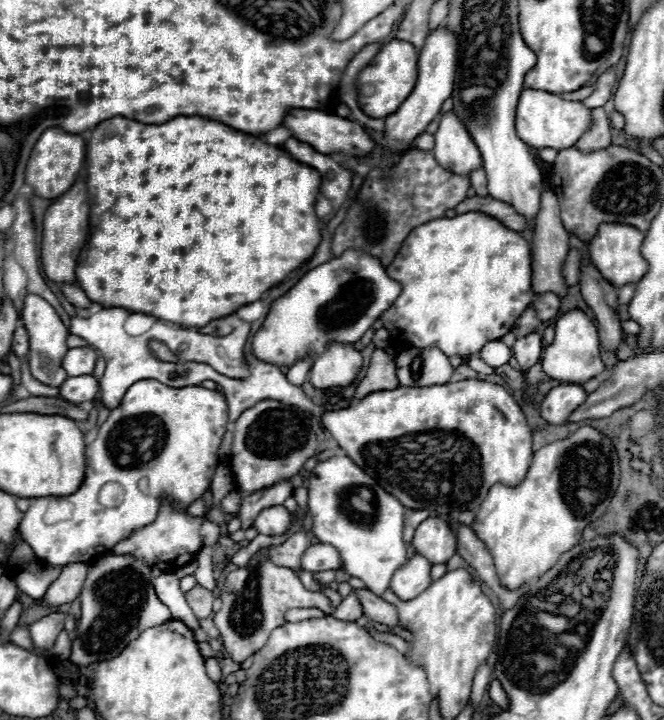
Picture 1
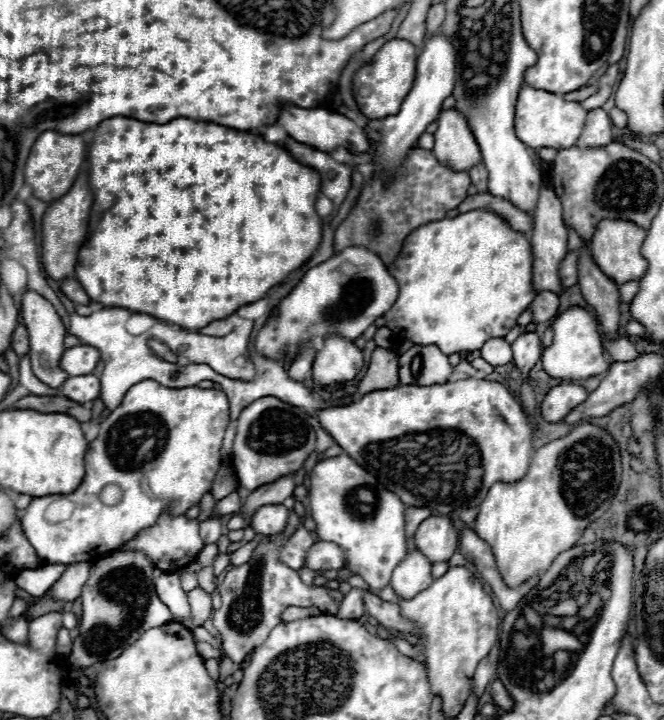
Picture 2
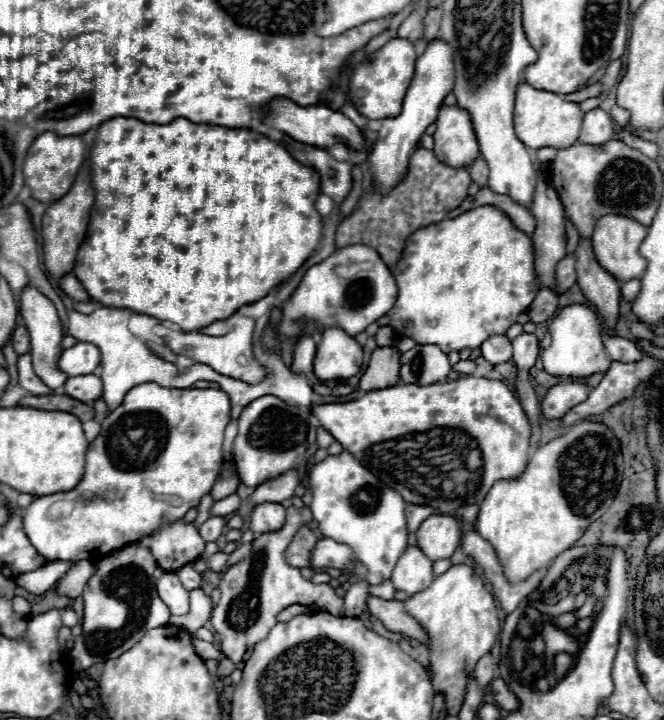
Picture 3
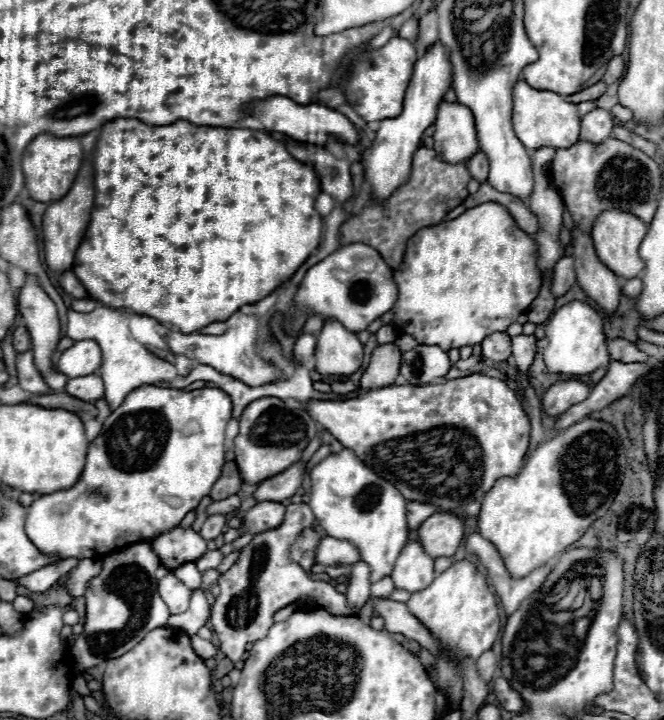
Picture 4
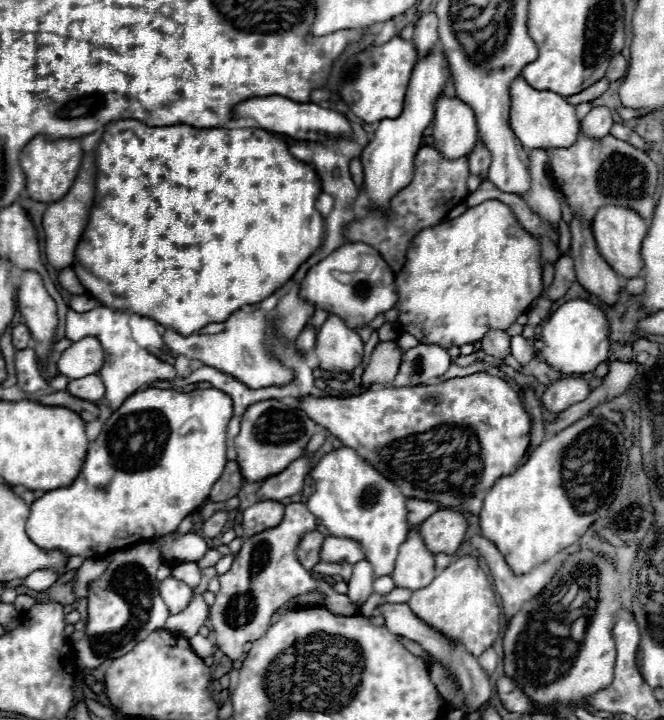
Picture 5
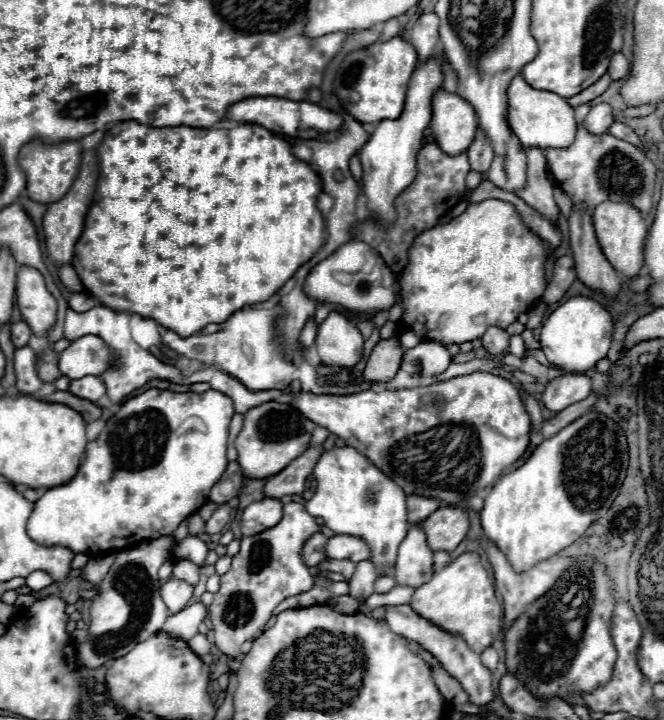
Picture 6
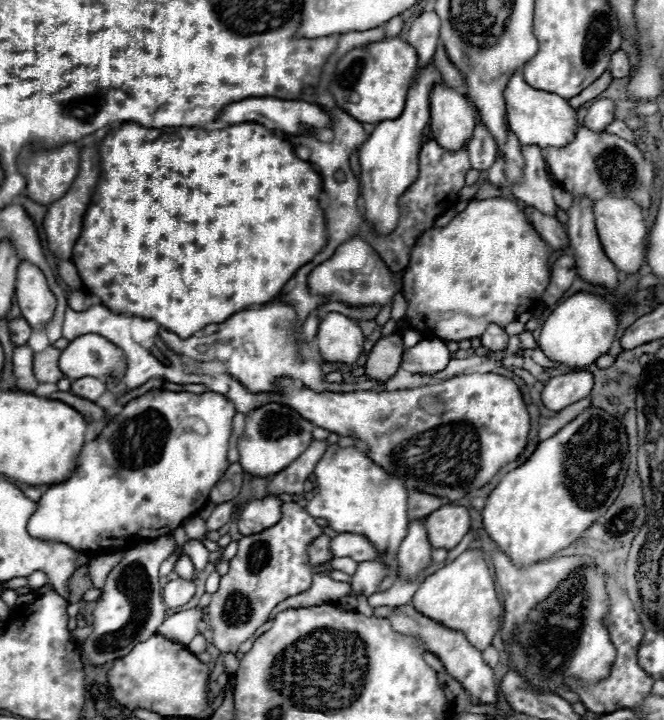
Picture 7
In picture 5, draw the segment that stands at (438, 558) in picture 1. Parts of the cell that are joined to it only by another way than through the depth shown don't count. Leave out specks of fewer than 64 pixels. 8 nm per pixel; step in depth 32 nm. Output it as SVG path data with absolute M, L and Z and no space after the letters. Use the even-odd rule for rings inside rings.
M442 508L434 512L420 524L420 532L424 536L426 548L432 554L454 554L464 534L468 530L468 520L462 512L452 508Z

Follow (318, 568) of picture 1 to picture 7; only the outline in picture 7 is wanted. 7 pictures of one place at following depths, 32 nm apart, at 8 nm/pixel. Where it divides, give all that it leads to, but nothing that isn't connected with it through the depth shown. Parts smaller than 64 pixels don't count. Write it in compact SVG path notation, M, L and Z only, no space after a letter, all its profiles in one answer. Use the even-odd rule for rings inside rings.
M338 534L332 538L332 552L336 558L350 556L356 562L374 560L378 556L378 550L364 534Z

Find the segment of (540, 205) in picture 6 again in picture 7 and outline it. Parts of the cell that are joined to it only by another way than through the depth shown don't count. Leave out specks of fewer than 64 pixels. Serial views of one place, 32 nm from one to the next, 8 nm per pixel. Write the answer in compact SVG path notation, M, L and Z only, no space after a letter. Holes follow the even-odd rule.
M522 146L524 168L522 180L510 186L514 198L524 204L540 210L542 214L556 214L556 202L552 198L552 180L546 168L546 160L542 158L540 146Z

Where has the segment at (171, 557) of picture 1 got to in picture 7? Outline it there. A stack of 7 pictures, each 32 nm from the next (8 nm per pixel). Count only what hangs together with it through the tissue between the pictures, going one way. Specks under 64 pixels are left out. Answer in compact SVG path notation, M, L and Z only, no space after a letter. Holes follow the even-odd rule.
M188 540L182 548L182 554L188 554L196 566L198 572L202 572L208 564L208 556L210 556L210 550L206 550L206 546L200 542L200 540Z

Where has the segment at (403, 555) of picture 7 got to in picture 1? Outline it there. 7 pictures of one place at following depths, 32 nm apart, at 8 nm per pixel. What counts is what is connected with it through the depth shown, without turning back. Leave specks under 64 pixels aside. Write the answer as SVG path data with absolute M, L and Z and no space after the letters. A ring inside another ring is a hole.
M412 554L392 576L390 588L394 590L394 594L402 600L410 600L416 598L422 590L426 590L426 586L430 586L432 578L430 578L430 562L420 556L420 554Z

